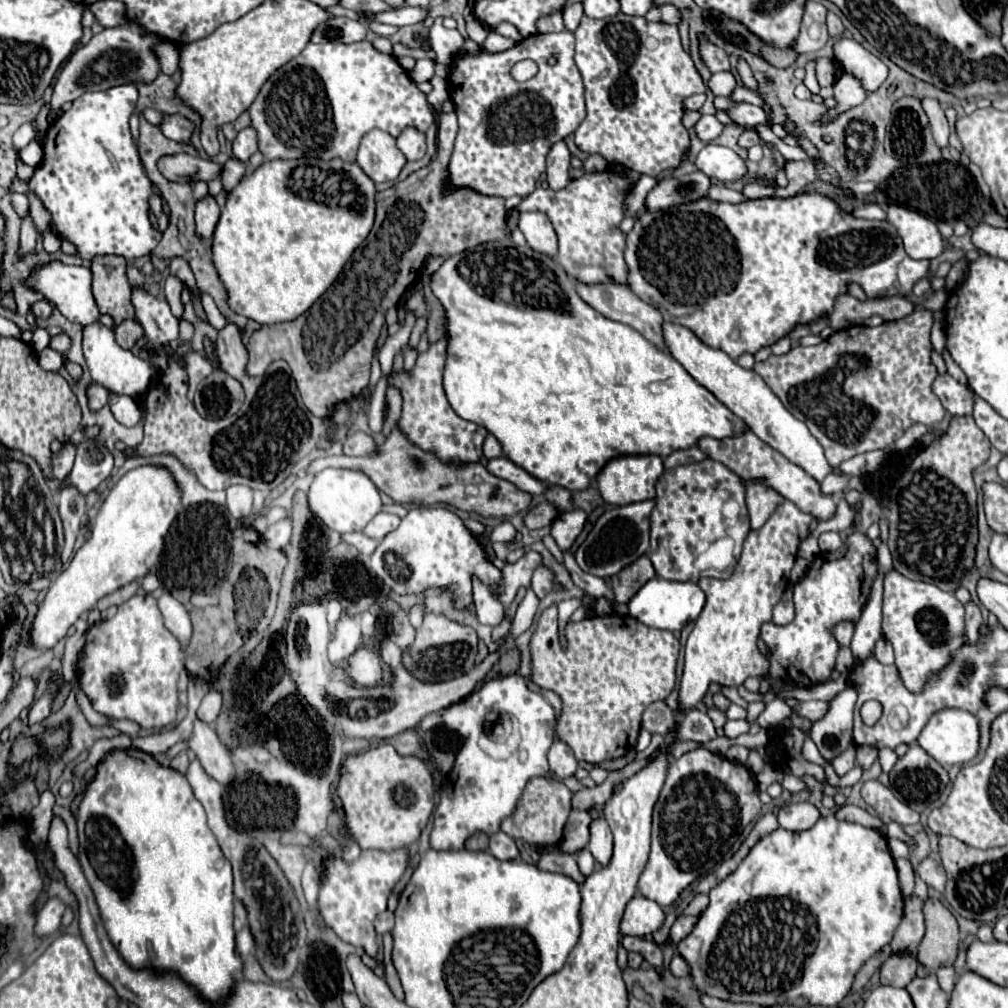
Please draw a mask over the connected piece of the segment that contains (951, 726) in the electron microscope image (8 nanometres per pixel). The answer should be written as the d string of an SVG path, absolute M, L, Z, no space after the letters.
M945 709L935 713L927 725L923 727L917 743L943 767L957 765L957 763L969 763L979 753L979 719L963 709Z

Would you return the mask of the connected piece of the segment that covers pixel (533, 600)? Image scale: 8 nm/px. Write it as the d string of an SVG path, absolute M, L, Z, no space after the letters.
M527 587L527 593L525 593L525 597L523 597L523 601L521 601L519 609L517 609L517 615L515 615L515 619L513 619L511 639L507 639L505 647L511 647L513 639L531 627L533 615L537 613L537 605L539 605L539 597L535 595L535 591L533 591L531 587Z

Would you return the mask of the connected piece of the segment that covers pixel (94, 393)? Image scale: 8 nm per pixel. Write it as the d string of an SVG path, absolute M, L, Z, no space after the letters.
M93 381L87 385L87 403L89 403L91 411L103 409L107 403L107 397L109 397L109 391L105 387L101 387L99 383Z

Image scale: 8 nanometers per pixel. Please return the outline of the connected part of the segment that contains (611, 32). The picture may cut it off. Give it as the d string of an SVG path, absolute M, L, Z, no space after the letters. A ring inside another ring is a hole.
M617 13L605 19L591 19L583 15L575 35L575 63L585 85L587 117L575 131L575 143L581 151L589 155L601 155L609 165L623 165L643 175L657 177L665 169L675 169L681 165L681 155L689 147L689 131L683 127L683 101L693 93L705 93L705 83L683 51L679 29L675 25L651 23L645 17L631 17Z

